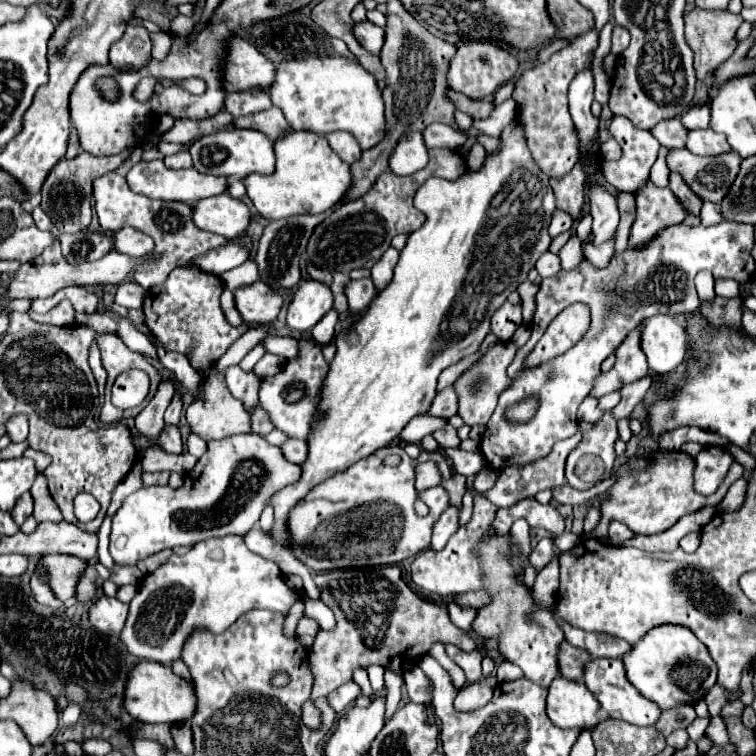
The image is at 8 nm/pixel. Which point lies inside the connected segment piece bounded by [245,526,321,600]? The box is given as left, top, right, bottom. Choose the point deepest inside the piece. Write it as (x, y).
(261, 543)

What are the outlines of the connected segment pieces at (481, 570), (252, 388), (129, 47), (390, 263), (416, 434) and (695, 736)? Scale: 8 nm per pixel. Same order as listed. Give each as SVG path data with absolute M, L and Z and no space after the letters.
M475 496L473 518L469 524L461 526L447 542L441 552L423 550L415 556L411 564L413 582L425 592L439 596L455 596L469 590L485 588L491 592L493 602L477 610L473 630L481 638L499 638L499 652L515 662L523 674L539 686L549 688L549 684L559 676L559 646L565 640L559 624L553 620L551 612L537 610L533 604L531 590L517 582L515 572L509 562L509 536L489 538L489 528L495 518L497 506L493 506L483 496Z
M231 366L225 372L225 380L227 380L229 392L245 404L247 412L251 412L259 404L257 392L259 392L261 380L265 380L265 376L259 376L253 370L245 372L241 366Z
M127 26L123 38L113 44L109 60L115 68L141 68L151 60L151 40L143 26Z
M389 248L381 260L377 260L377 264L371 268L371 280L377 288L377 292L381 292L389 282L391 282L391 276L393 276L393 268L399 260L399 252L395 248Z
M415 416L401 432L399 432L399 438L405 442L405 444L419 444L427 434L433 434L436 430L441 430L448 420L442 417L434 416Z
M709 716L707 718L697 718L689 728L687 728L687 732L689 732L689 738L693 740L693 742L697 742L697 740L701 740L703 738L703 734L705 734L705 728L707 728L707 724L709 724Z

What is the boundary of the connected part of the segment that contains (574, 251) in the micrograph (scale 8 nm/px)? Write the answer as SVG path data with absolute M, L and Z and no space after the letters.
M571 236L569 242L559 250L559 258L561 258L561 266L565 270L573 270L579 266L581 262L581 240L577 236Z

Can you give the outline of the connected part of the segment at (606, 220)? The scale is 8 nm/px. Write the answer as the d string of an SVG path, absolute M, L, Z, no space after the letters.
M597 182L589 190L589 206L593 216L593 246L609 242L619 224L617 200Z

